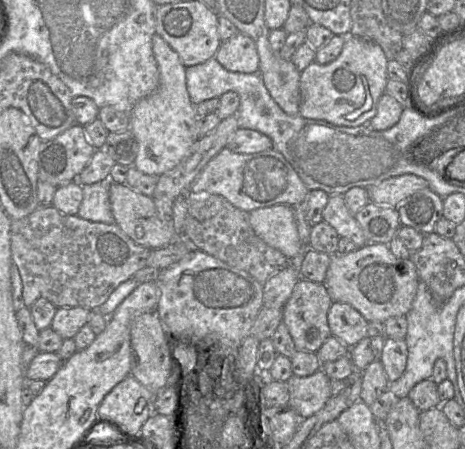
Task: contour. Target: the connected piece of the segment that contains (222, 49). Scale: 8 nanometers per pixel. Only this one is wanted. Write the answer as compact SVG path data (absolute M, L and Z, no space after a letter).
M239 32L221 43L215 58L231 72L258 73L259 71L259 55L255 42Z

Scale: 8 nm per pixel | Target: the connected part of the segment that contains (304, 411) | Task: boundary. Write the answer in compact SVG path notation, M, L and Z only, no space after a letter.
M322 369L310 376L292 375L287 381L291 407L301 419L308 418L321 410L332 397L330 379Z

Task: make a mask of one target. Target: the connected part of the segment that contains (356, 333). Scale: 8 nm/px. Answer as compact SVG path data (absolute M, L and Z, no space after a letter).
M333 302L328 311L331 335L341 340L349 349L367 336L368 322L348 303Z

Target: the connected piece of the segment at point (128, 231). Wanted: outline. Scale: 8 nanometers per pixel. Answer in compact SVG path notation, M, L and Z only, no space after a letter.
M126 183L109 185L109 201L115 224L135 243L157 249L181 239L174 229L173 221L160 218L152 198L130 188Z

